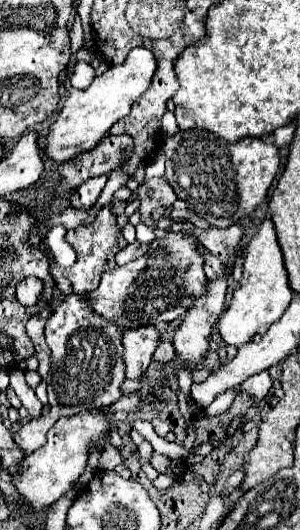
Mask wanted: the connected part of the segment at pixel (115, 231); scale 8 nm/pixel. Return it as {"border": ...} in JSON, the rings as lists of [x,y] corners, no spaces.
{"border":[[[106,204],[104,208],[100,208],[96,220],[88,226],[78,226],[78,230],[68,230],[66,234],[66,242],[76,250],[76,262],[70,266],[70,268],[62,268],[54,256],[52,256],[52,250],[48,248],[46,242],[40,244],[40,250],[50,258],[50,274],[52,278],[56,280],[56,286],[58,290],[68,296],[68,294],[88,294],[90,290],[96,290],[98,288],[98,282],[102,278],[104,272],[112,270],[116,264],[114,264],[114,256],[116,252],[120,250],[118,248],[118,238],[122,236],[122,228],[118,226],[116,222],[116,216],[110,214],[110,206]]]}

